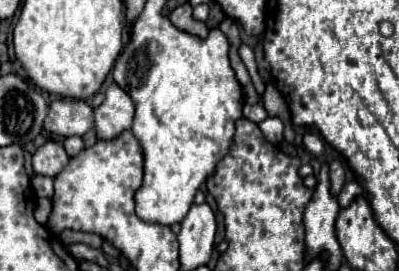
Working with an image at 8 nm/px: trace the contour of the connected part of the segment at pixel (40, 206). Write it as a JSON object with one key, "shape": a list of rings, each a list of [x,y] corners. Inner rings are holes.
{"shape":[[[39,198],[36,204],[34,217],[38,223],[46,225],[51,211],[52,211],[51,199]]]}

